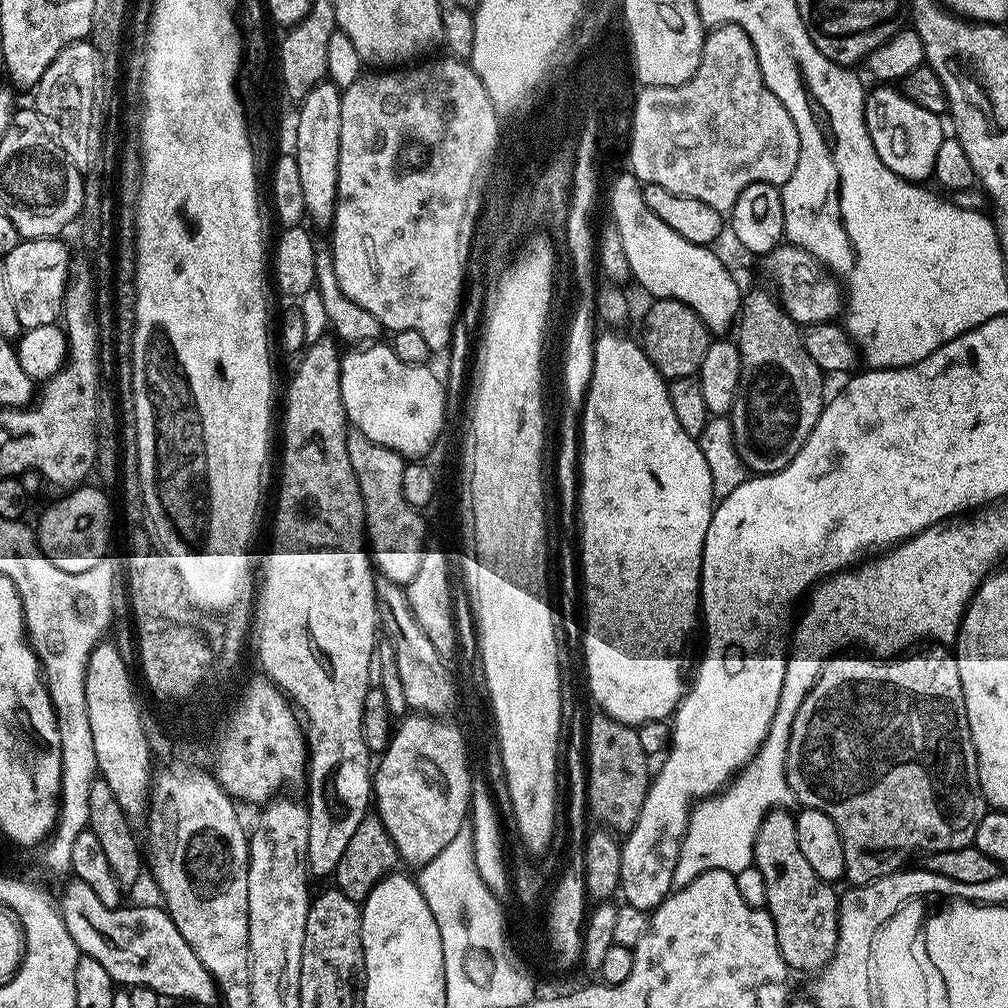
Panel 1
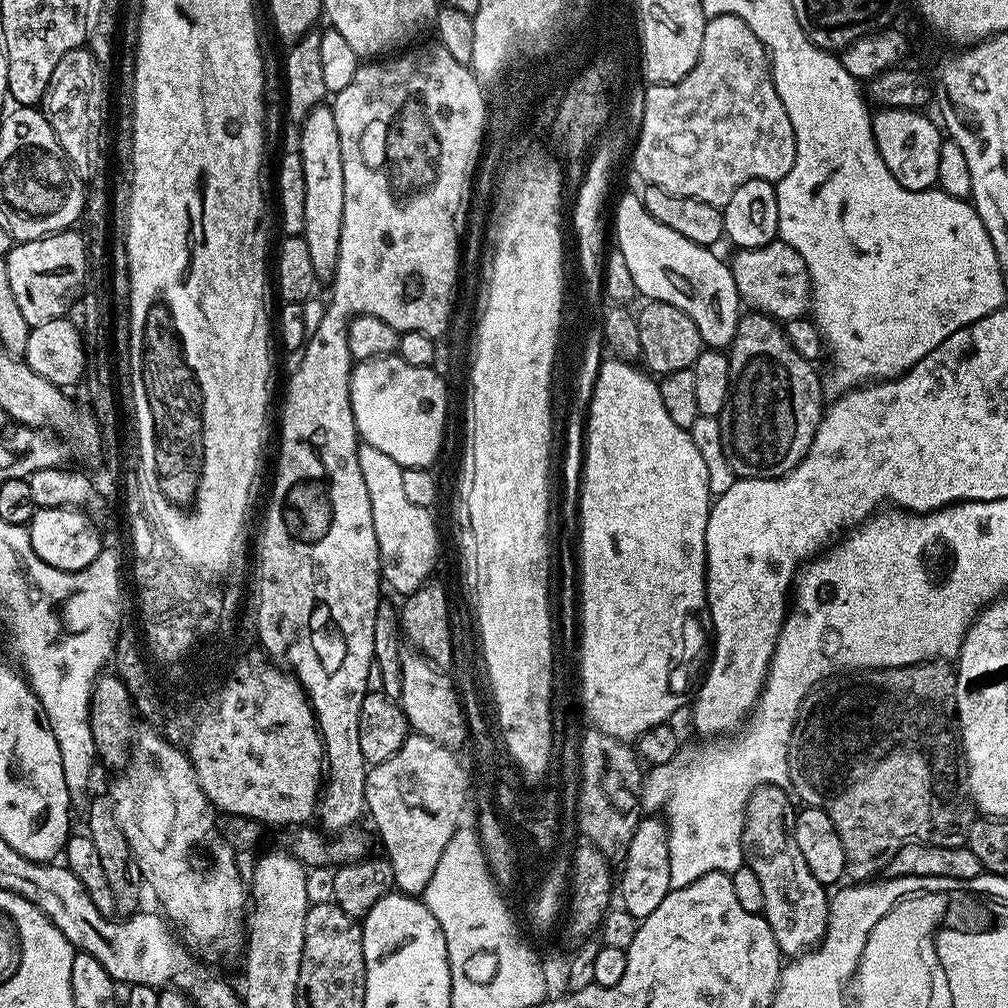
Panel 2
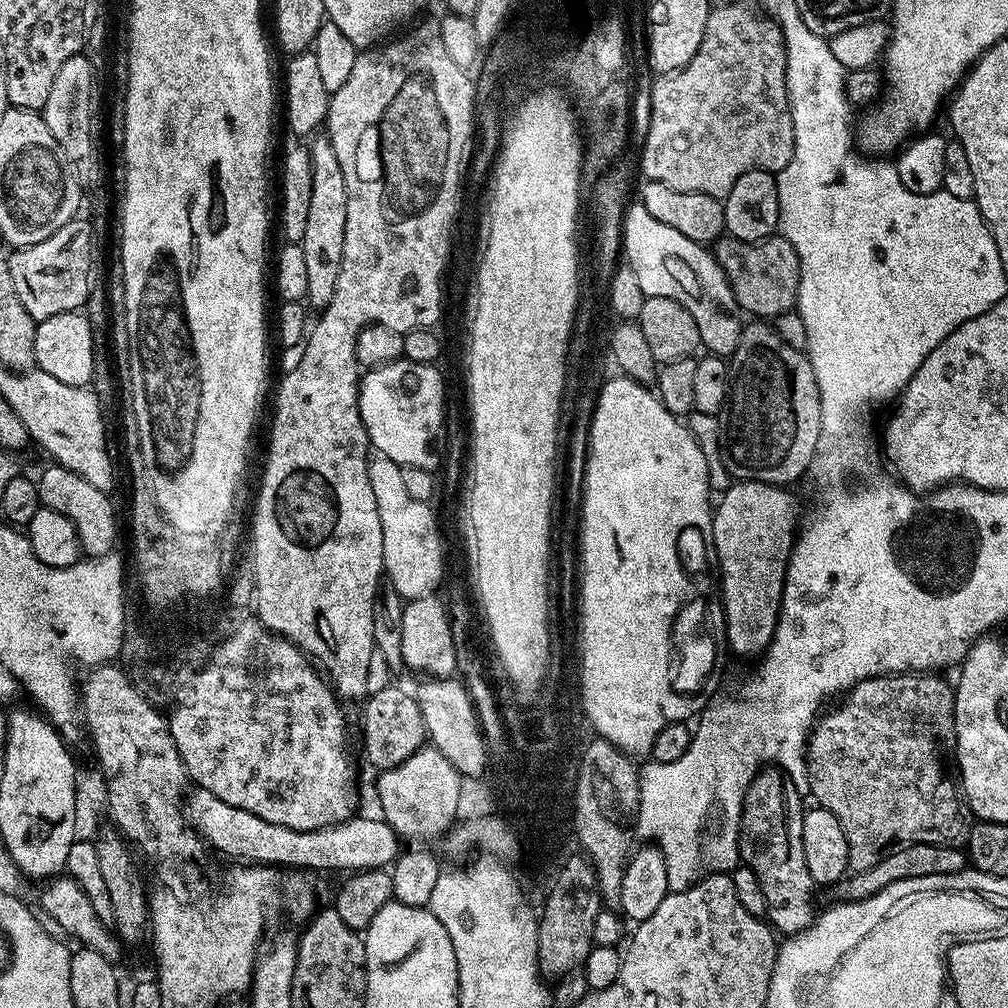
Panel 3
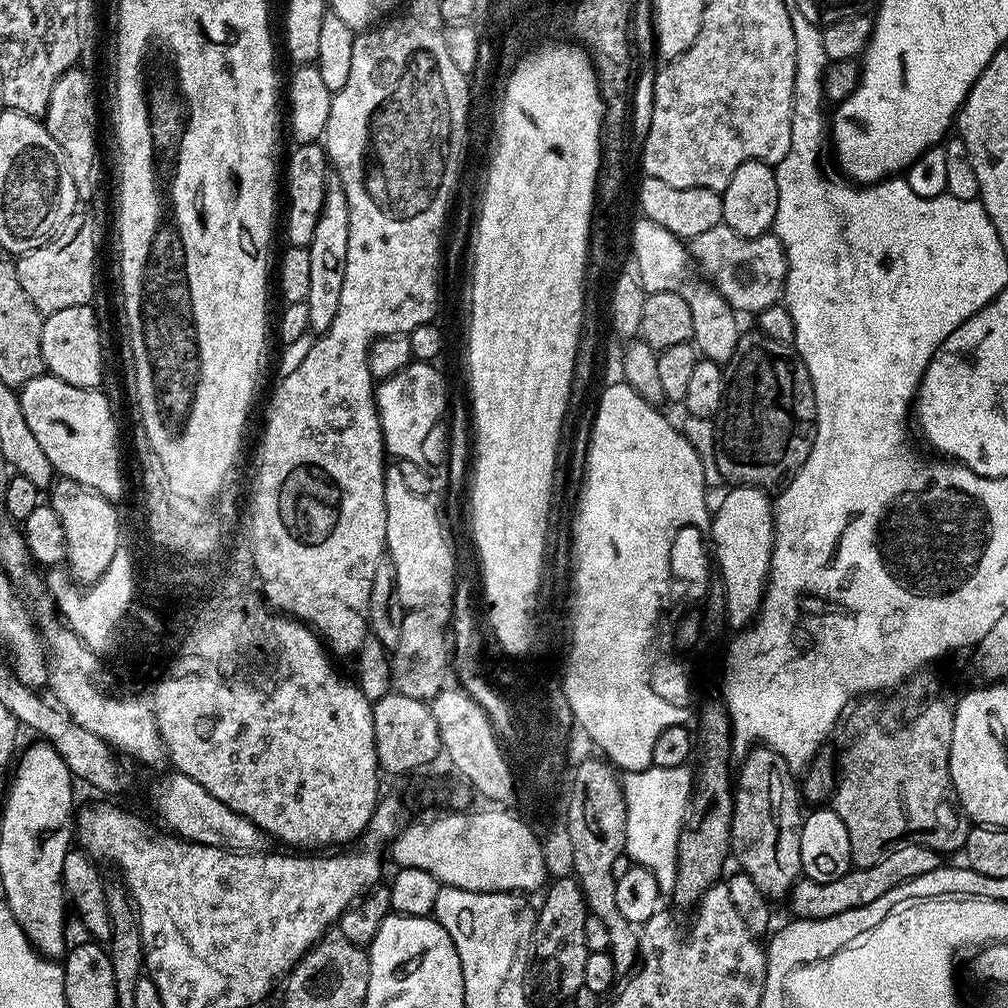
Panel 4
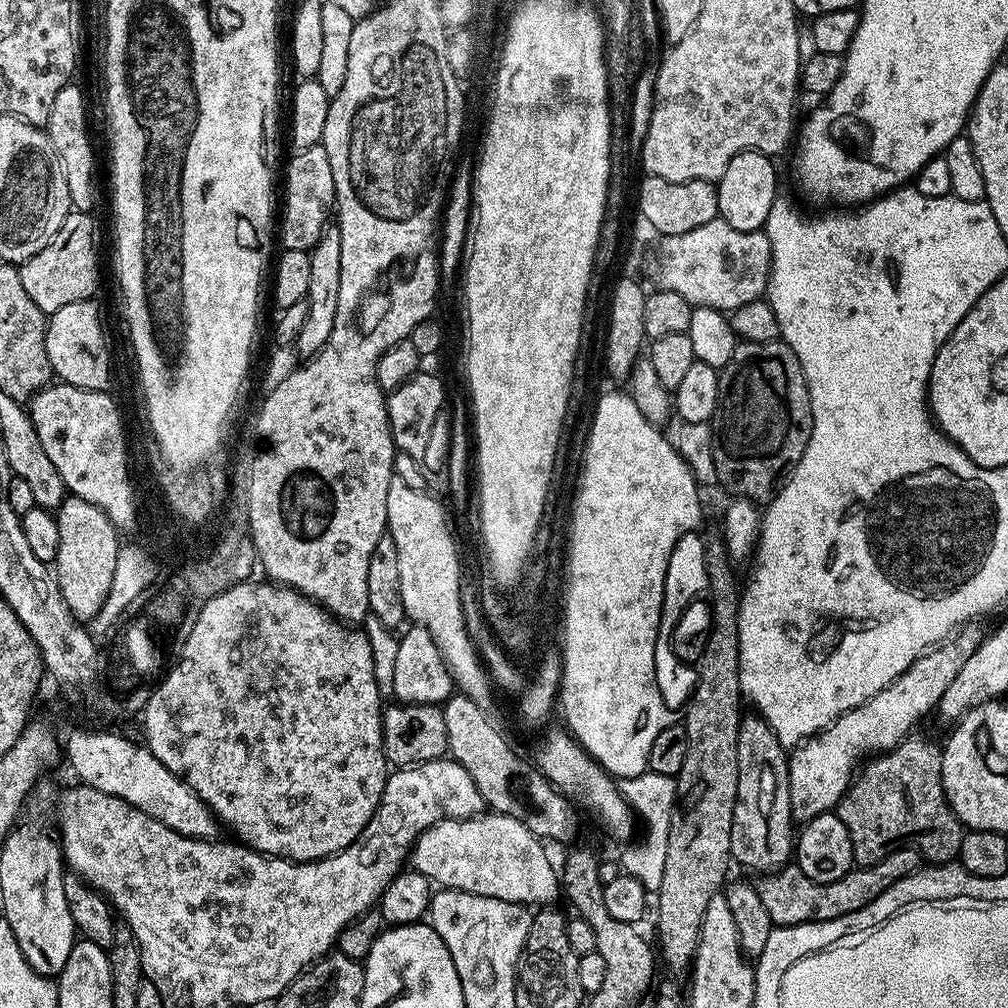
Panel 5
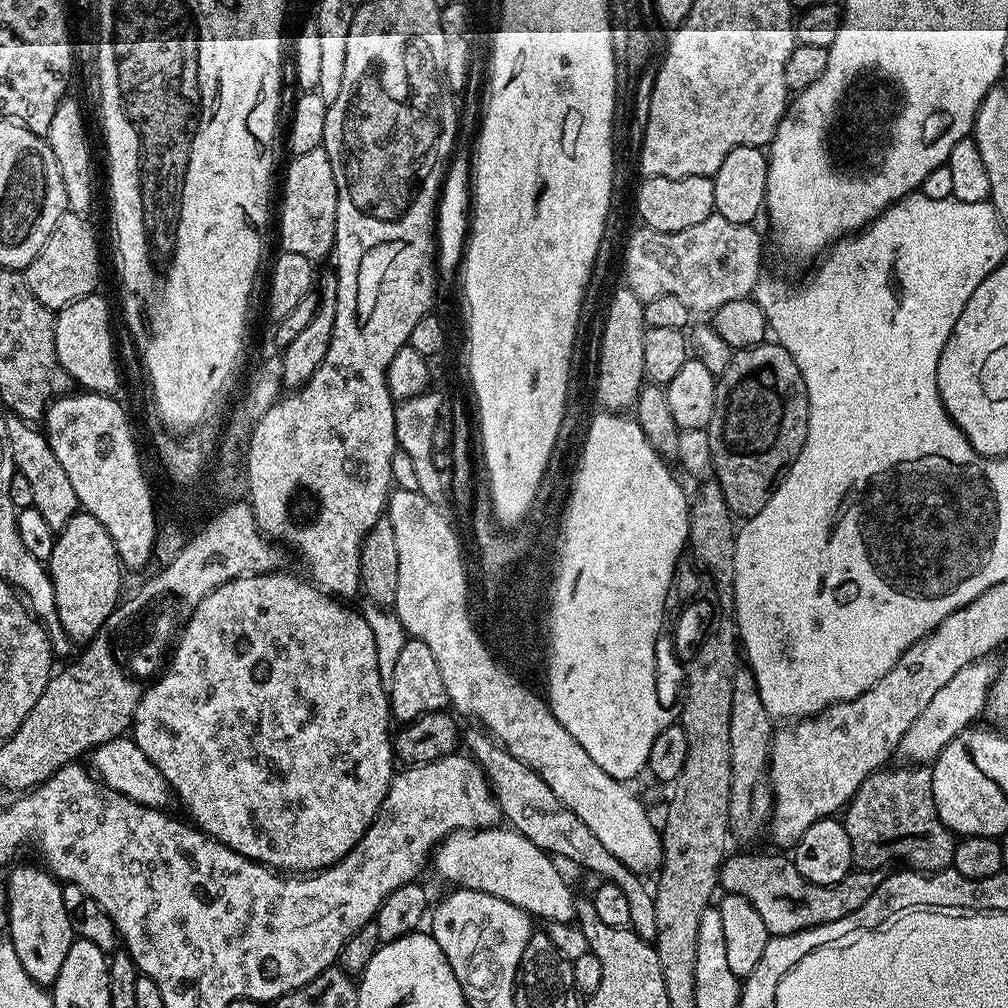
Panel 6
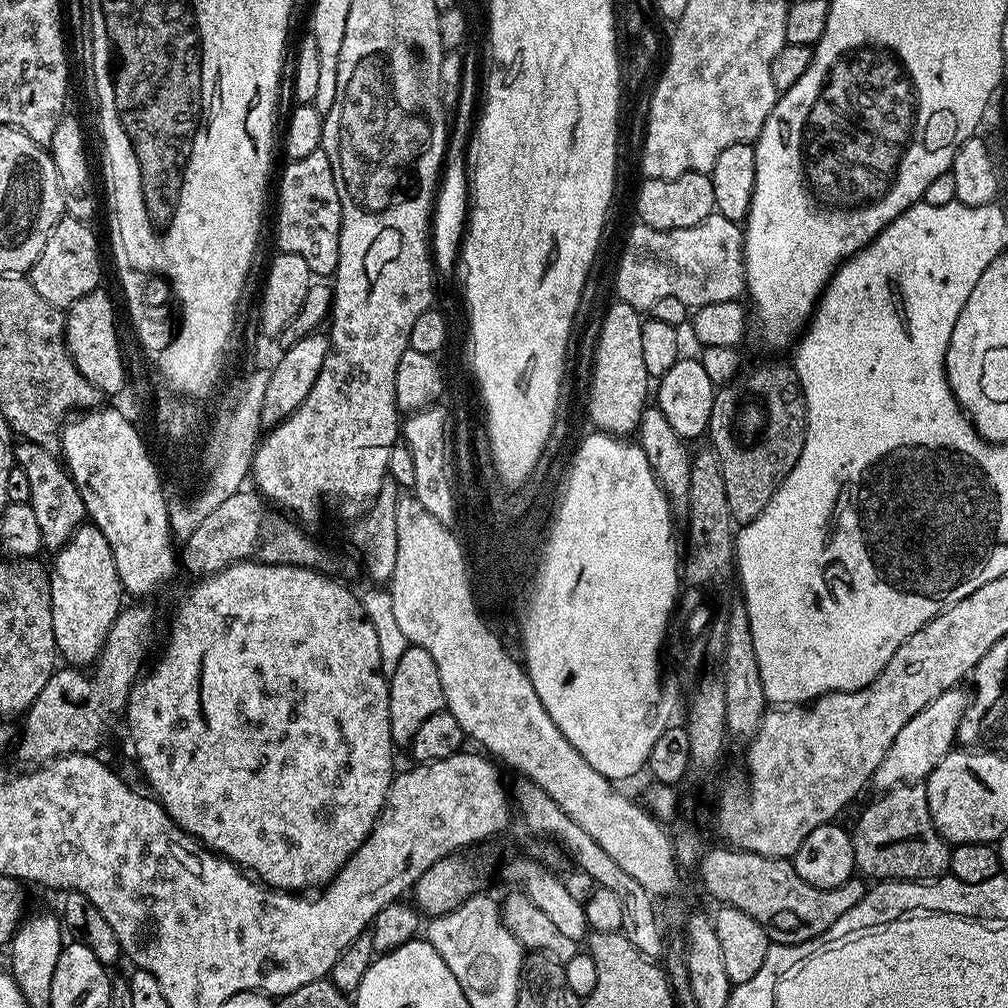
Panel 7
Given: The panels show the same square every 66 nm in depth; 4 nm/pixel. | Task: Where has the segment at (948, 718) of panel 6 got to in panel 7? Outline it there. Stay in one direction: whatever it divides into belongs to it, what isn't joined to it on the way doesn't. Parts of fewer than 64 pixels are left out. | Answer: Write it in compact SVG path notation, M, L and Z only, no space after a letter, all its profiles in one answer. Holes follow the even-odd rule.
M957 686L946 690L930 706L926 706L902 730L898 730L898 738L894 738L894 746L882 758L878 770L873 774L870 784L876 790L887 790L897 788L899 784L914 784L927 781L928 775L946 758L946 754L953 751L957 743L956 731L960 725L962 714L968 709L970 699L967 691L963 692L963 687Z

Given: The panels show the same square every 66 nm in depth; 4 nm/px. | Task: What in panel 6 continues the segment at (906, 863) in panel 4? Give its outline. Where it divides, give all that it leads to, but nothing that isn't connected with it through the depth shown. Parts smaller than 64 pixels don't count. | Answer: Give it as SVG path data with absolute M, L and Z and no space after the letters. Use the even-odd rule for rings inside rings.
M744 850L741 856L732 854L725 859L718 884L725 893L733 892L746 898L746 902L750 902L750 906L762 914L762 922L766 922L766 930L772 936L805 932L854 914L854 910L870 902L885 877L880 870L853 870L842 878L842 882L815 884L802 878L795 863L789 857L788 860L784 857L787 855L759 856L756 852L748 851L752 850Z

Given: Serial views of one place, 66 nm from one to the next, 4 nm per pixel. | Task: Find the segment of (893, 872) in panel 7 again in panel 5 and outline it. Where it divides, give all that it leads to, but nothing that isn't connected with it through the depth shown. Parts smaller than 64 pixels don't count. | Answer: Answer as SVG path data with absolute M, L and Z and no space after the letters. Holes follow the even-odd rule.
M915 736L904 740L892 751L869 759L859 769L858 775L848 787L848 793L834 809L842 826L846 826L850 834L853 861L861 868L882 862L886 854L899 848L913 848L925 861L933 865L947 864L959 857L965 829L949 806L942 786L944 753L939 743L935 744L932 740L923 740L922 737Z

